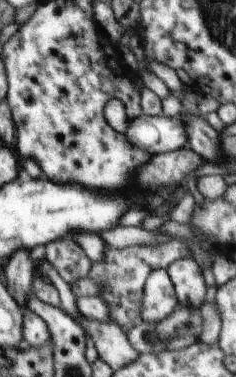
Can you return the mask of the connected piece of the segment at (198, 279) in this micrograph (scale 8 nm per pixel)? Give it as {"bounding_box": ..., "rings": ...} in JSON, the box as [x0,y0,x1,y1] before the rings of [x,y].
{"bounding_box":[166,257,209,309],"rings":[[[188,257],[172,262],[166,271],[173,281],[178,302],[183,307],[199,309],[205,302],[205,293],[209,287],[204,281],[204,273],[199,263]]]}

